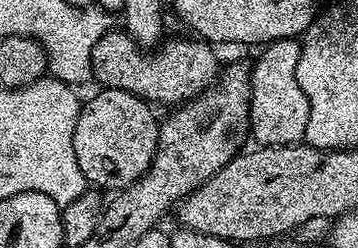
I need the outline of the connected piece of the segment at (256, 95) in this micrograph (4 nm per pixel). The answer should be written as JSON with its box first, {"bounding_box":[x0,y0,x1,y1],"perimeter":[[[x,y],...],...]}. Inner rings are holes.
{"bounding_box":[248,38,310,147],"perimeter":[[[283,38],[267,43],[264,50],[251,63],[252,91],[248,101],[248,125],[257,147],[294,146],[304,142],[306,120],[310,120],[310,100],[298,84],[298,56],[300,42]]]}

